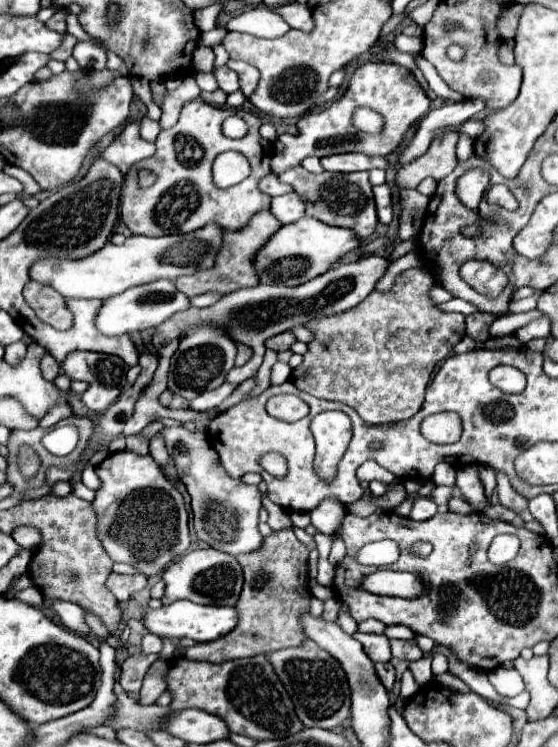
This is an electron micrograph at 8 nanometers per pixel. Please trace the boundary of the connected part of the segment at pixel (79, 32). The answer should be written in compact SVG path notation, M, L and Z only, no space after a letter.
M68 13L66 17L67 28L66 31L77 38L78 41L94 41L99 42L96 39L90 37L81 27L77 17L73 17L72 13Z

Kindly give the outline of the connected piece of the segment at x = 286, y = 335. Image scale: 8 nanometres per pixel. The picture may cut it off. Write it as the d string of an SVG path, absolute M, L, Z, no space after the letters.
M284 331L280 335L274 335L266 341L266 347L268 349L274 349L274 351L286 351L290 349L290 345L296 341L296 337L290 333L290 331Z

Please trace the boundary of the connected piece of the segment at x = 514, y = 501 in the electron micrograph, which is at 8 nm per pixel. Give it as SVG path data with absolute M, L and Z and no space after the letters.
M496 471L496 481L498 481L496 491L498 491L500 503L502 503L504 507L508 507L508 509L518 509L518 511L522 511L522 509L528 507L528 499L526 499L526 497L520 497L520 495L512 489L506 473L498 473L498 471Z

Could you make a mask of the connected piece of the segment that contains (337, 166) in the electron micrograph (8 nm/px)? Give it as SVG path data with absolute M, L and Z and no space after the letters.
M338 153L322 157L322 167L326 171L340 171L340 173L352 173L352 171L370 171L374 167L386 169L388 159L386 157L372 157L364 153Z

